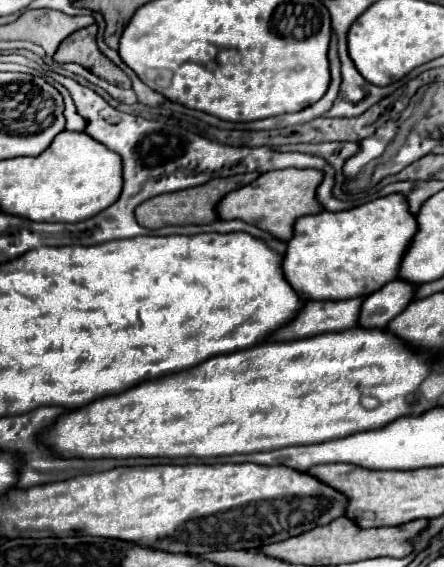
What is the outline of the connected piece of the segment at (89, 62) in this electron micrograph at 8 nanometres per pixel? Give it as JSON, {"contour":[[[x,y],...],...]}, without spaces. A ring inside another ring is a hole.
{"contour":[[[96,24],[74,32],[60,44],[60,48],[54,54],[54,60],[56,62],[78,62],[84,68],[98,74],[100,78],[122,88],[130,88],[132,86],[130,78],[98,50],[96,32],[98,32]]]}

